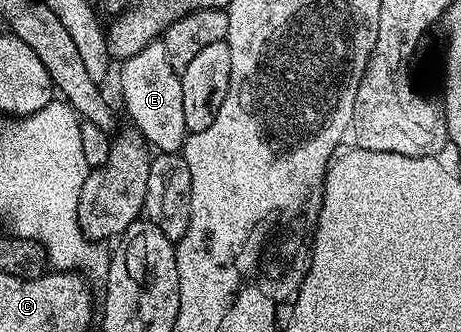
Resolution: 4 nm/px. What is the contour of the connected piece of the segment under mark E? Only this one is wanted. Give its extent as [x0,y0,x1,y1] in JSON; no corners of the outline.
[121,41,187,152]

